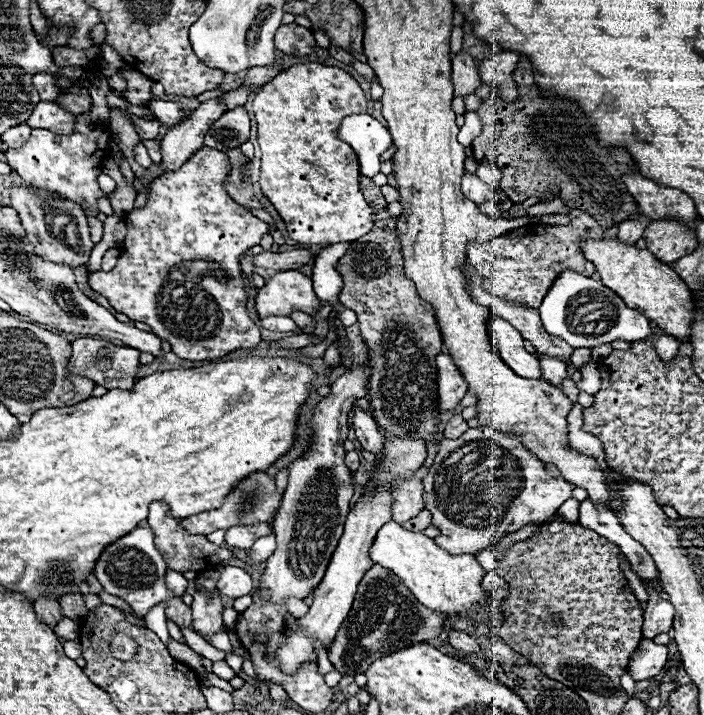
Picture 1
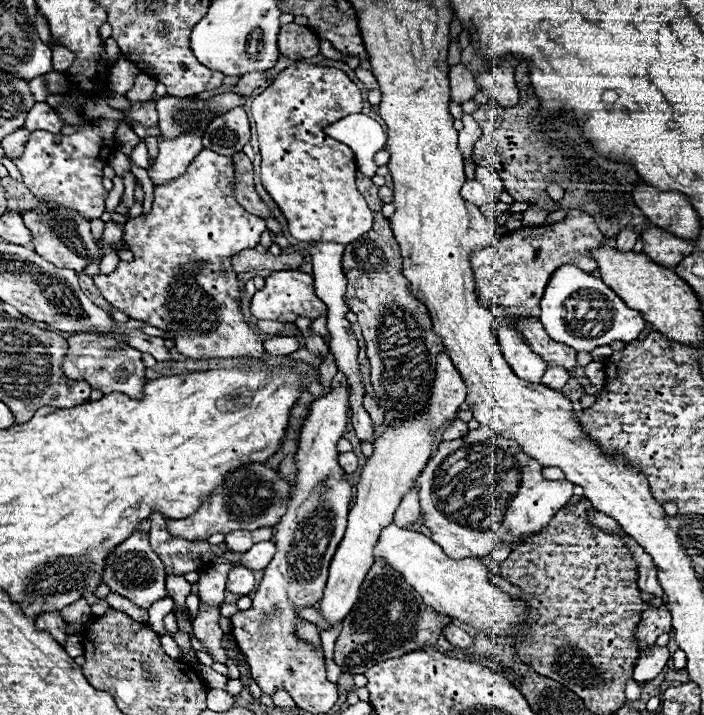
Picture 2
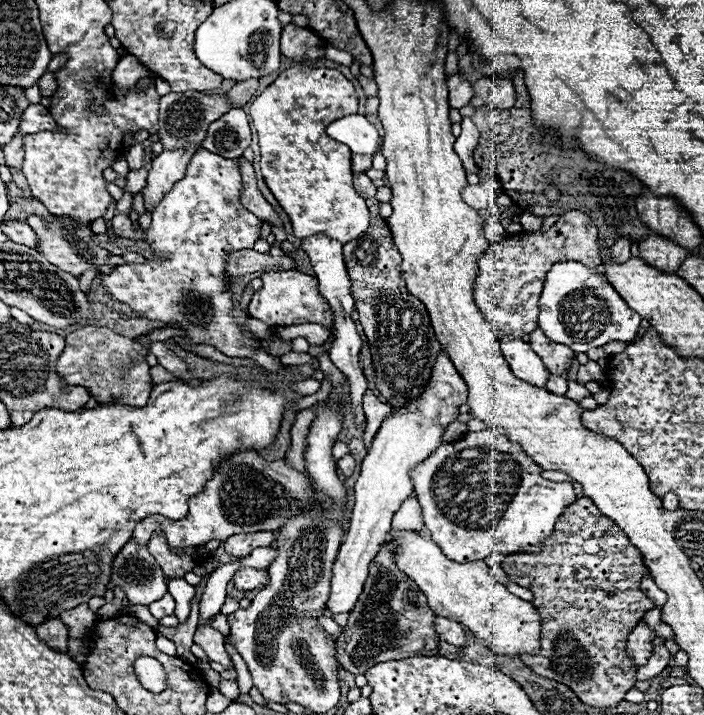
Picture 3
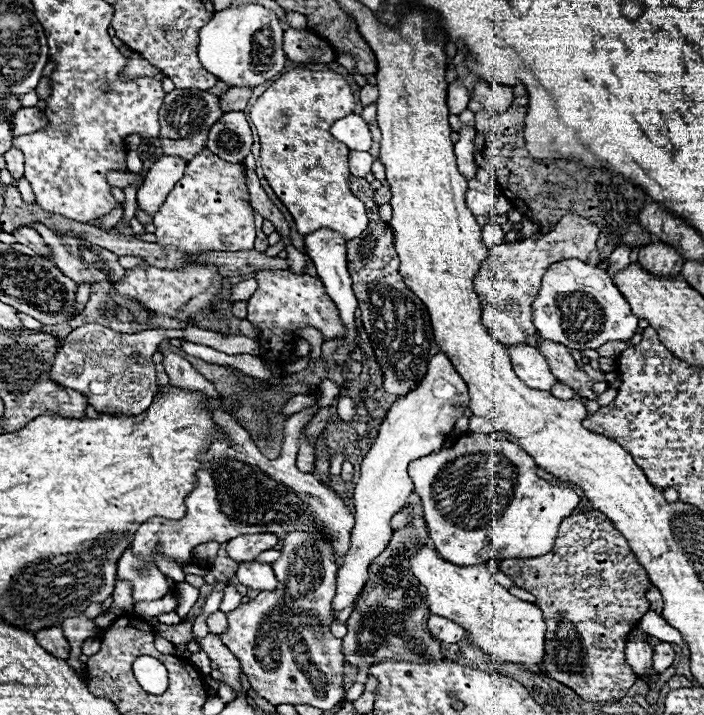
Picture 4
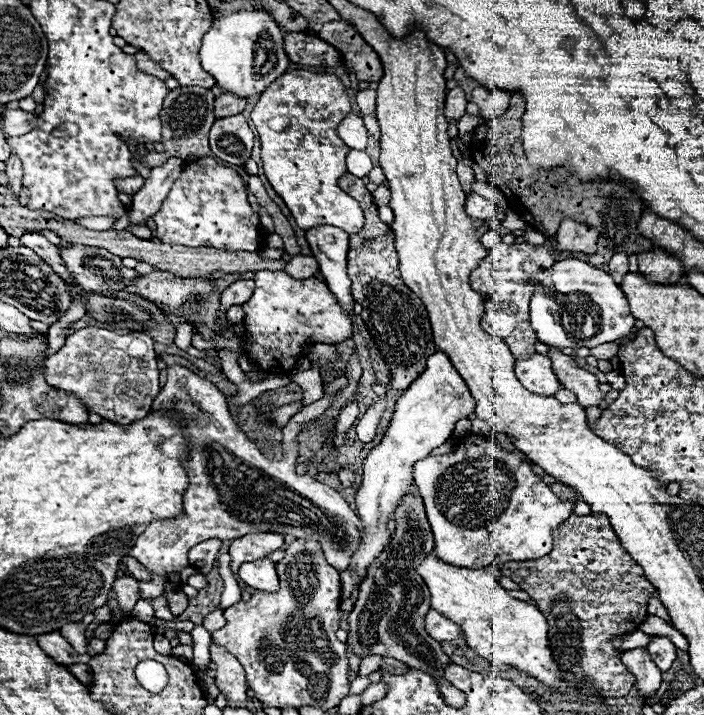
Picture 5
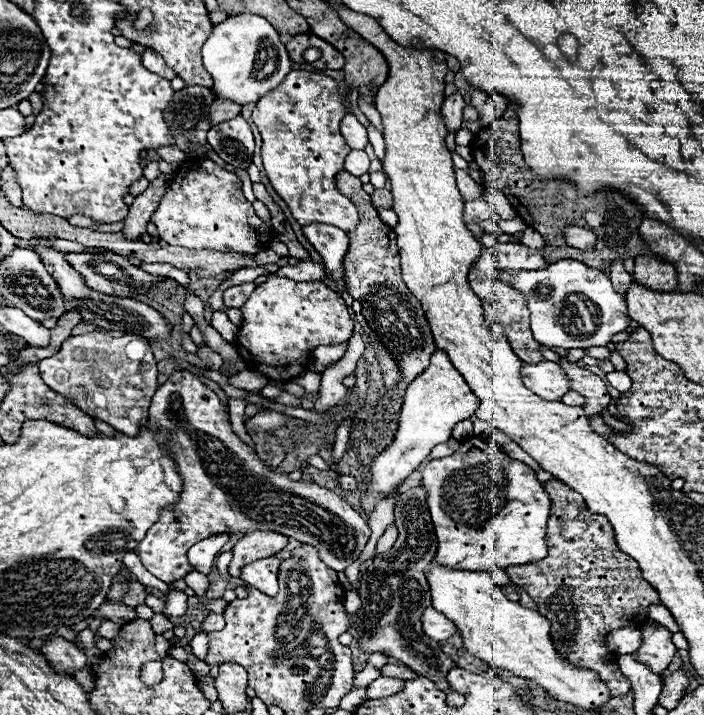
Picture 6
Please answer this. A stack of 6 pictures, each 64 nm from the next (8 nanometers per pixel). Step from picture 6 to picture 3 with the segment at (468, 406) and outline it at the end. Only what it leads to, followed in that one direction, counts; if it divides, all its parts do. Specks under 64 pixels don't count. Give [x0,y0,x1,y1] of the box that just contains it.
[326,354,468,616]

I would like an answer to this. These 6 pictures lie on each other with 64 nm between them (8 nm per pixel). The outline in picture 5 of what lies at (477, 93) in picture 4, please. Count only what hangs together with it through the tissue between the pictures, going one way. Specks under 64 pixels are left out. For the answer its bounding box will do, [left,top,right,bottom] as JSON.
[470,86,510,118]

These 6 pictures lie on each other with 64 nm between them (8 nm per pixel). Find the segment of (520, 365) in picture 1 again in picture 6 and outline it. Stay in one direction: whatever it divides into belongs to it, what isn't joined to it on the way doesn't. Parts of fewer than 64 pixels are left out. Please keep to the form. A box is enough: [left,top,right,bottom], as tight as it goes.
[520,360,568,400]

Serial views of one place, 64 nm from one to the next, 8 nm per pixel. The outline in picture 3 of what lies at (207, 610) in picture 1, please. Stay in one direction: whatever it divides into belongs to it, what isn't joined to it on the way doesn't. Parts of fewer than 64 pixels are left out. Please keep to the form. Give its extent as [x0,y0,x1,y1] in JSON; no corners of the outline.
[194,618,232,668]

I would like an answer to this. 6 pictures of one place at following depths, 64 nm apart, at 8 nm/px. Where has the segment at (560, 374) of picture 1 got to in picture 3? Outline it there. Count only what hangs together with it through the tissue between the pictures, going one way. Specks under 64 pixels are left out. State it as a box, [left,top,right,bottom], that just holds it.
[546,374,568,396]

